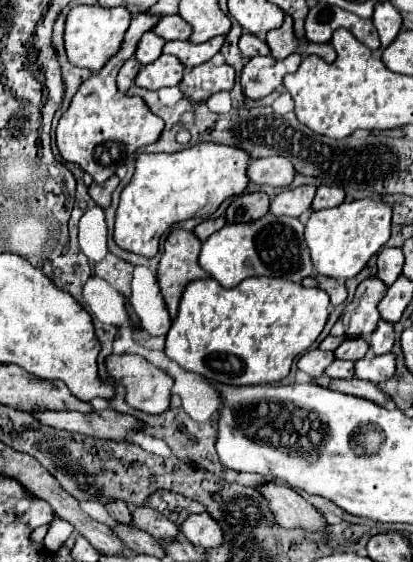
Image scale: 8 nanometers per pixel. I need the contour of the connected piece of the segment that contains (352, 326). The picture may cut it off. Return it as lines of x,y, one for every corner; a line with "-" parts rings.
371,277
359,283
355,291
355,299
345,307
343,315
333,327
333,335
343,337
363,337
369,339
375,331
381,315
377,311
377,303
385,295
387,285
379,281
379,277

